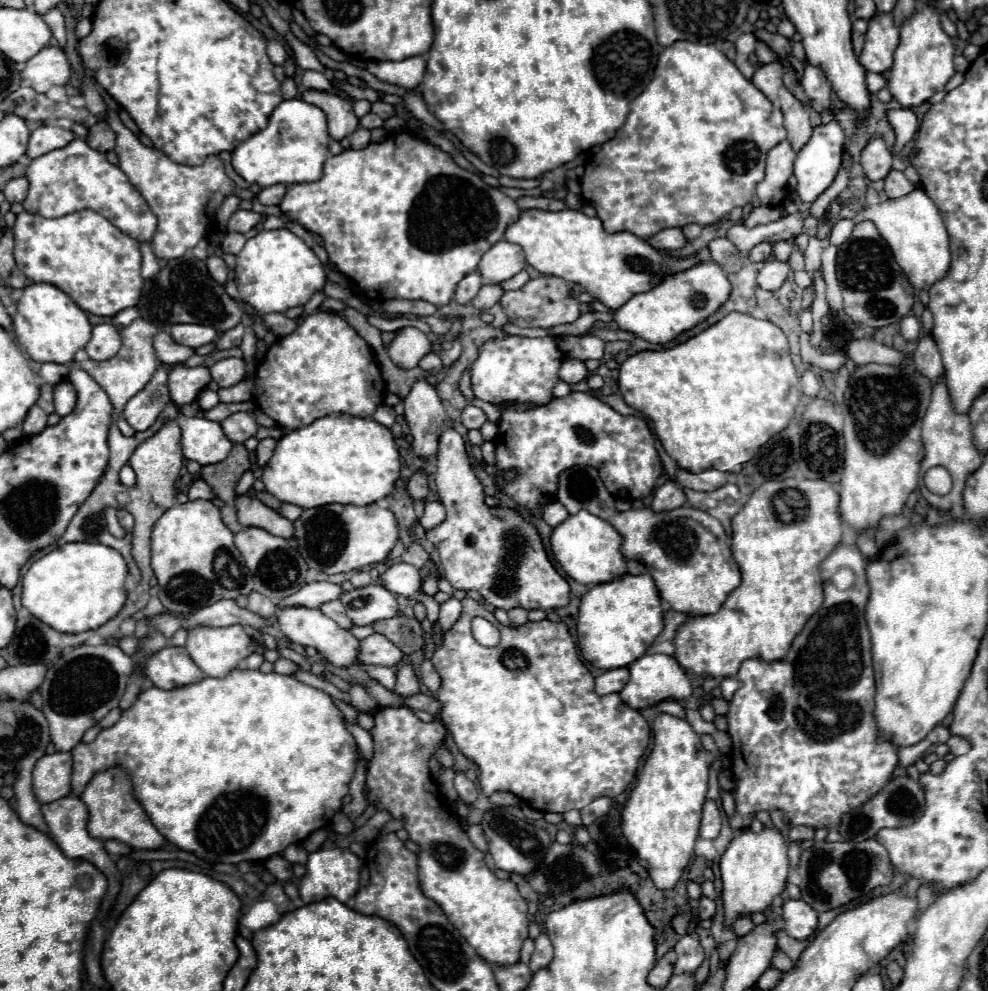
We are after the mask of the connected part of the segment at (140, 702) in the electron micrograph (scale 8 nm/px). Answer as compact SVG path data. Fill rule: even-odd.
M232 670L224 678L204 678L196 684L172 688L172 690L162 690L162 688L148 688L140 692L136 702L122 712L120 720L104 728L94 742L84 744L80 742L72 750L74 758L74 770L72 770L72 796L80 796L92 780L96 772L102 772L104 768L120 766L128 776L132 776L132 788L136 792L136 800L140 800L144 812L148 812L148 818L152 824L156 824L156 830L174 846L194 852L196 856L210 860L210 862L226 862L226 864L240 864L240 862L252 862L252 860L262 860L268 856L274 856L278 852L284 852L286 846L290 844L302 844L314 830L324 828L330 824L334 814L342 808L342 798L348 794L348 784L354 776L356 770L356 752L354 752L354 738L344 726L344 716L342 712L334 706L332 698L316 690L308 684L298 682L292 676L280 676L280 674L262 674L260 670Z

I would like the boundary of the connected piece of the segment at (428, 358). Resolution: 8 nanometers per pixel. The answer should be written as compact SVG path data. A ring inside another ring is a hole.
M430 352L430 354L426 354L422 360L420 360L420 364L418 364L422 370L426 370L426 372L430 372L430 374L438 374L438 372L442 372L442 360L438 358L438 354L434 354L434 352Z

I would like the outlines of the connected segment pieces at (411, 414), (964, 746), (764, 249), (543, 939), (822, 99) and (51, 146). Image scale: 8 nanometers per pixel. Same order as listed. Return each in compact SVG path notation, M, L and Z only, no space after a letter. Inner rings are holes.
M424 378L414 382L410 394L404 398L404 418L412 434L412 448L428 460L438 454L438 438L444 426L444 408L434 390Z
M950 736L950 740L946 744L948 744L948 748L950 748L950 752L954 756L966 754L966 750L970 750L970 742L966 738L962 738L962 736Z
M764 242L764 244L758 244L758 246L752 248L748 260L750 262L766 262L770 256L772 256L772 244Z
M544 932L534 942L536 942L536 948L534 948L534 954L532 954L530 964L528 964L532 968L532 972L548 966L552 956L554 956L554 948L552 948L552 944L550 944L550 940L548 940L548 936Z
M806 64L804 66L804 78L802 78L802 88L806 96L810 98L810 106L820 114L822 110L830 108L832 104L832 88L822 74L820 68Z
M40 126L32 132L30 136L30 144L28 144L28 150L26 150L26 156L30 160L42 156L42 154L48 154L52 150L58 150L58 148L64 148L66 144L70 144L74 140L74 132L70 130L64 130L64 128L58 128L58 126Z

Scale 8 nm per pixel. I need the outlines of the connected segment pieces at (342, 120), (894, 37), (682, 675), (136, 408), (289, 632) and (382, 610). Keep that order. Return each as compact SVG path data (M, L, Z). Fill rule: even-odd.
M304 90L302 100L318 106L326 114L328 132L334 140L342 140L342 138L350 136L360 124L358 117L352 110L352 104L336 94Z
M876 14L868 22L866 44L860 54L860 64L868 72L878 72L878 74L890 70L898 42L900 42L898 28L894 26L892 16L890 14Z
M644 654L634 664L630 664L630 680L622 688L620 698L630 708L648 708L666 698L688 698L692 694L692 684L682 666L674 656L668 654Z
M160 366L146 388L128 400L122 414L136 432L148 430L170 400L170 394L166 394L166 376L166 368Z
M280 608L278 626L290 642L316 648L332 666L352 666L356 662L358 640L348 630L342 630L332 618L324 616L316 608Z
M370 584L364 588L354 588L350 592L344 592L340 600L346 608L346 616L356 626L374 624L376 620L392 618L398 614L396 596L378 584Z

